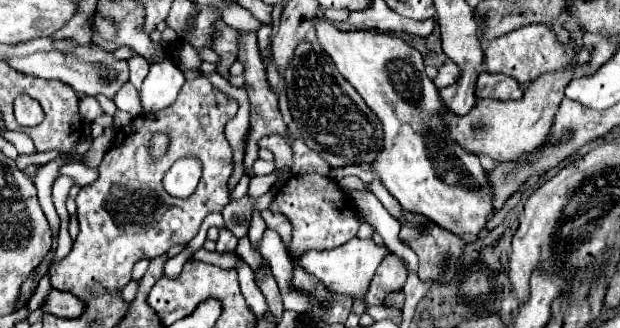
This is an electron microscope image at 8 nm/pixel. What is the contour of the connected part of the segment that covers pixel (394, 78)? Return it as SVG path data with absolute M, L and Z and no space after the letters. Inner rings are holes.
M326 17L312 19L312 25L316 29L322 49L332 57L344 79L352 83L352 87L362 95L362 99L368 103L368 107L378 115L378 119L384 125L384 149L376 157L372 167L382 179L384 187L400 201L402 209L424 215L438 227L444 227L446 231L452 231L454 235L460 237L478 235L480 231L484 231L494 215L492 207L494 197L492 197L492 187L488 183L488 173L476 155L458 147L444 133L438 115L442 103L436 85L424 73L422 55L414 47L410 47L404 39L392 37L382 31L370 31L370 29L340 31Z

